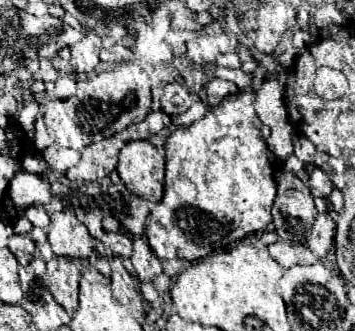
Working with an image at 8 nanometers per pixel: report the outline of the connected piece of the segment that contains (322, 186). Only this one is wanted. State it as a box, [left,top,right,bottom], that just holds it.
[307,168,333,198]

